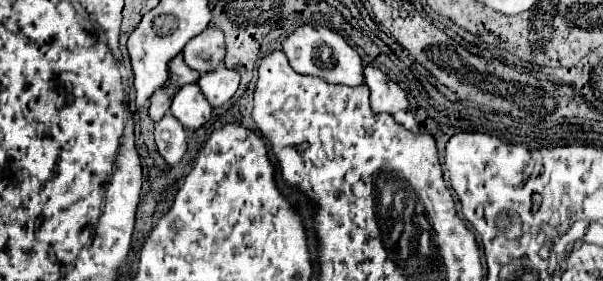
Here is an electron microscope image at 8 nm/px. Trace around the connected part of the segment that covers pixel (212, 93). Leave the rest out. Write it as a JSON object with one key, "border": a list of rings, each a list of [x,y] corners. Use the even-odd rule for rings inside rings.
{"border":[[[219,66],[211,72],[205,72],[199,80],[197,80],[201,92],[205,92],[205,98],[209,100],[211,106],[221,106],[225,104],[239,88],[239,74]]]}

